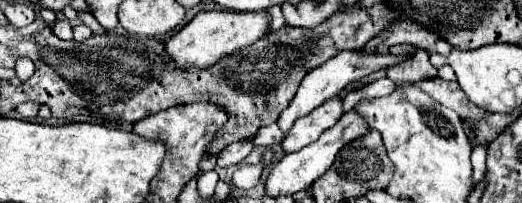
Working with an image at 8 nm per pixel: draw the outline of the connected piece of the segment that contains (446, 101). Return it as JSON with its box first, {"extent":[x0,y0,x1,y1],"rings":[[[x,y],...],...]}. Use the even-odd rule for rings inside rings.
{"extent":[413,77,491,123],"rings":[[[433,77],[433,79],[423,79],[413,83],[417,85],[421,91],[429,93],[437,103],[441,103],[443,107],[453,109],[455,113],[459,113],[461,119],[469,119],[479,123],[481,119],[485,119],[487,115],[491,115],[489,111],[473,105],[465,93],[461,91],[461,87],[457,85],[457,81],[443,81],[441,77]]]}

